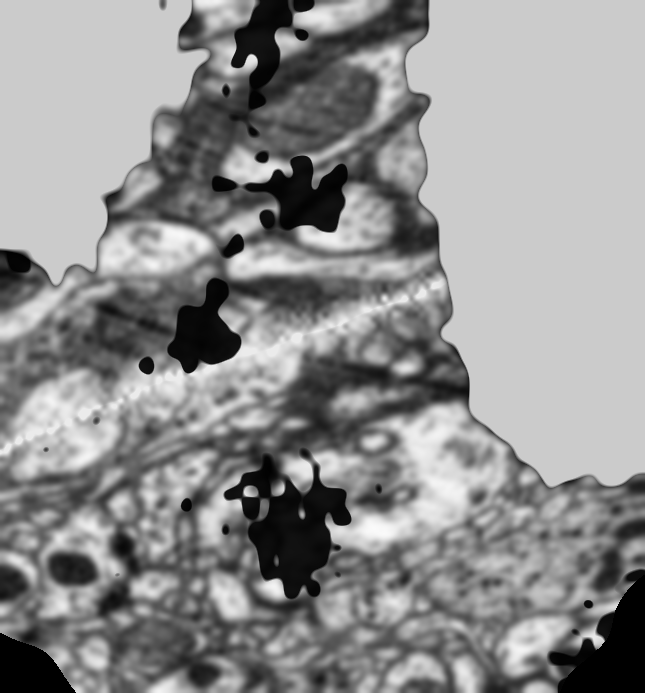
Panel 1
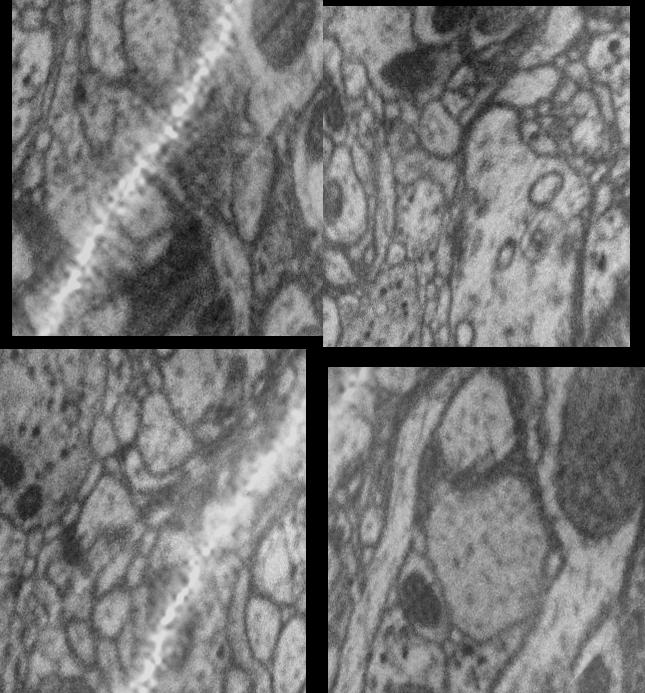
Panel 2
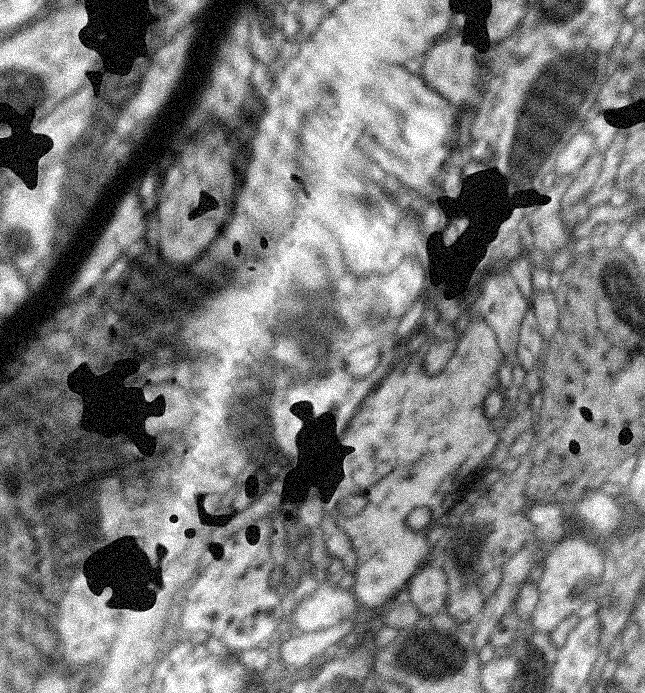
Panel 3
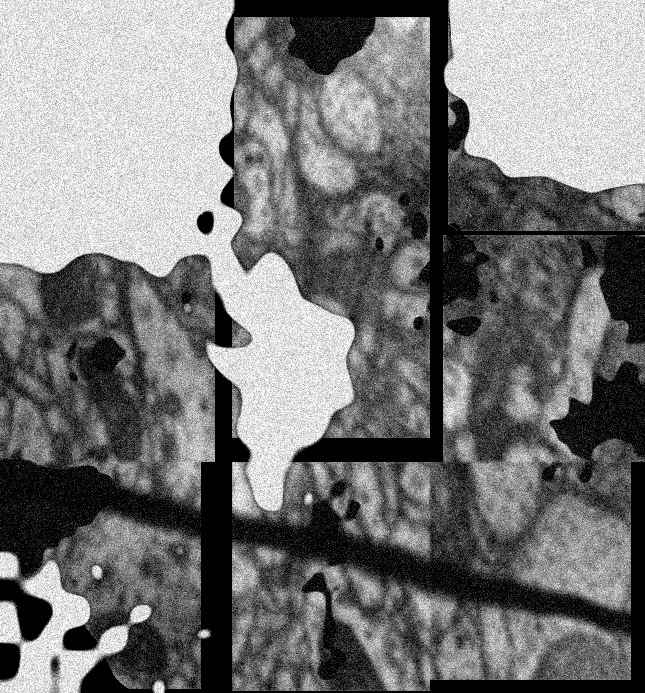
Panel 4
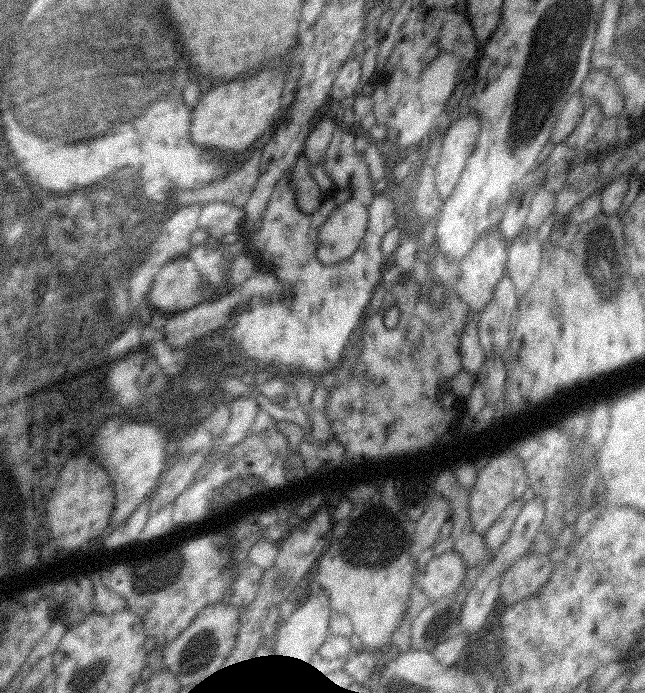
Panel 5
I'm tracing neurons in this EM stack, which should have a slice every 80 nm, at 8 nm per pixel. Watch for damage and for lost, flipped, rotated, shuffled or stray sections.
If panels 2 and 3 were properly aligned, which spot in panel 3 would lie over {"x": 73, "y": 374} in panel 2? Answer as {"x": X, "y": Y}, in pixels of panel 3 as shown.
{"x": 576, "y": 391}

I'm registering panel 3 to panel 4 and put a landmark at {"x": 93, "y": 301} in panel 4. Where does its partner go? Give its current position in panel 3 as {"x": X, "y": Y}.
{"x": 419, "y": 623}

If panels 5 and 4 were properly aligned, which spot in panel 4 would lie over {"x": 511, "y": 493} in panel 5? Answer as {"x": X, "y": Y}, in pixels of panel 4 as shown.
{"x": 15, "y": 449}

